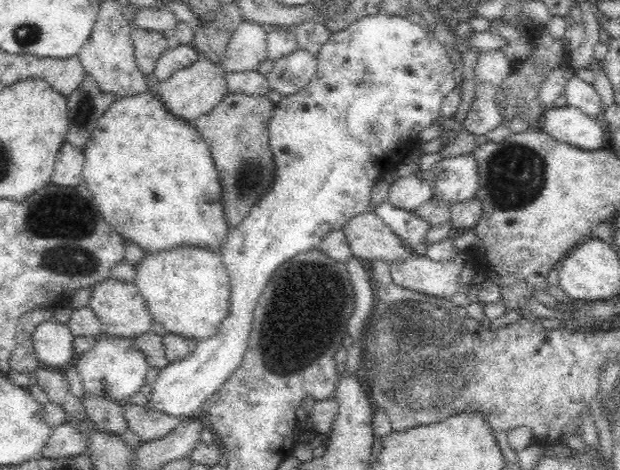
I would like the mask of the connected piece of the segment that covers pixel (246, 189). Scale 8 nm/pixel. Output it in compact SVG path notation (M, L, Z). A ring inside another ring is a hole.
M229 94L211 114L193 122L197 133L210 149L221 185L221 206L228 232L241 228L241 222L267 194L277 175L273 151L269 146L269 122L276 105L269 98Z

